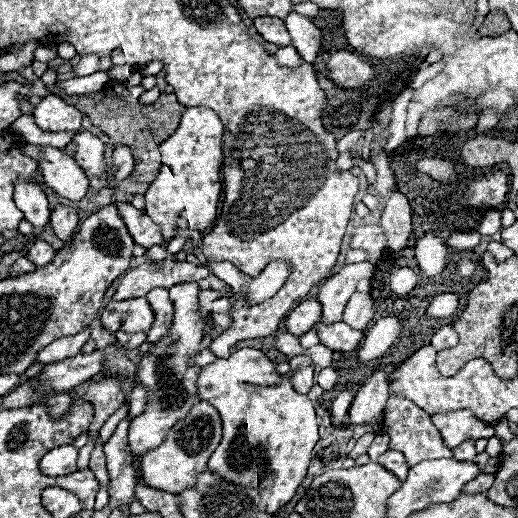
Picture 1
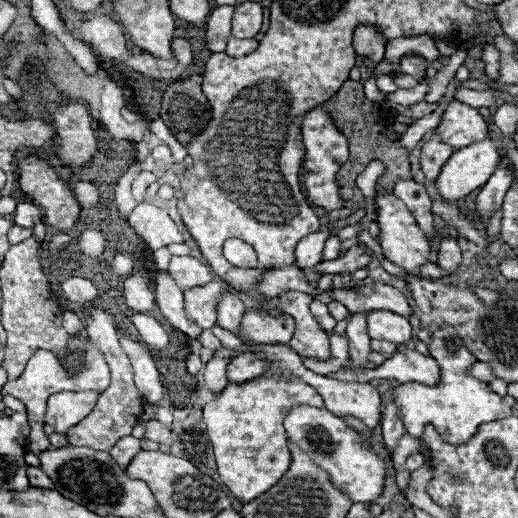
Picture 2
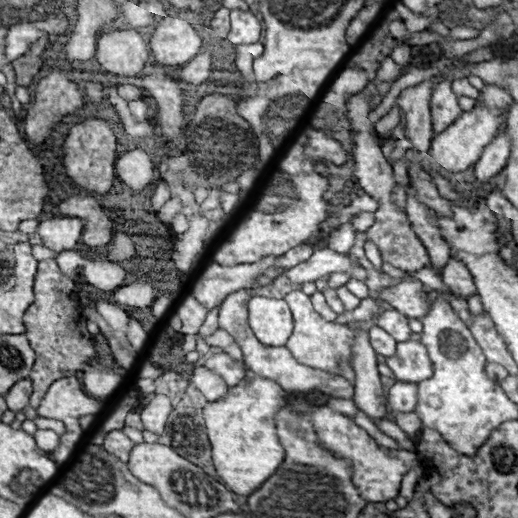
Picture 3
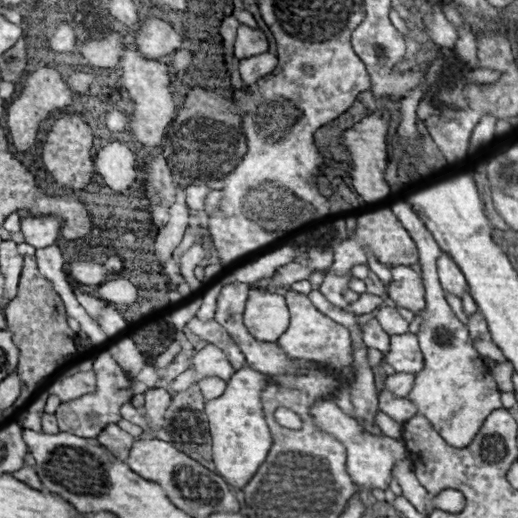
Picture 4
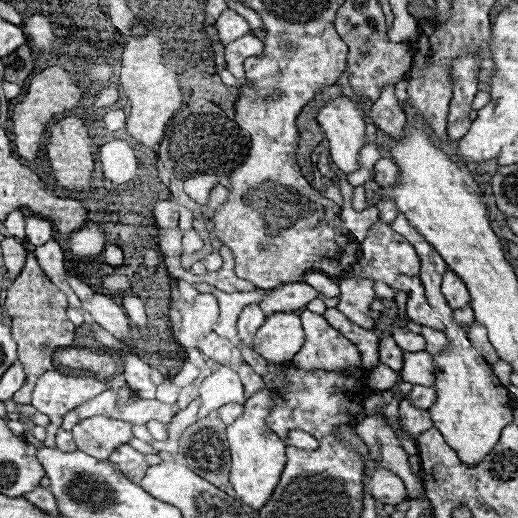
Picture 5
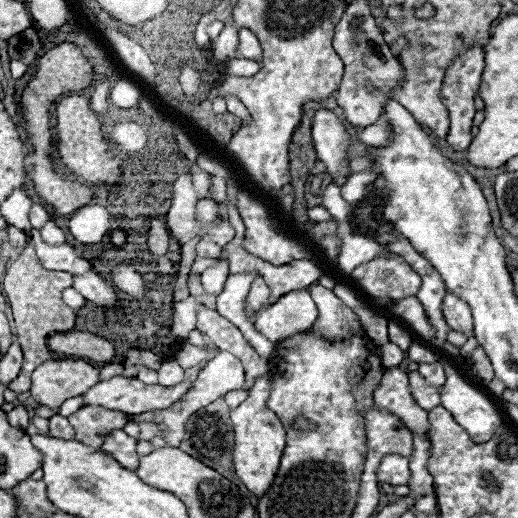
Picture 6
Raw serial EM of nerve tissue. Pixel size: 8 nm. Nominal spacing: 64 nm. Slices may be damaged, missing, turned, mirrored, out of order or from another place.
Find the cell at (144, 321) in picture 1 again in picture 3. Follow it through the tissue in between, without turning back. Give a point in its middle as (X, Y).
(394, 323)

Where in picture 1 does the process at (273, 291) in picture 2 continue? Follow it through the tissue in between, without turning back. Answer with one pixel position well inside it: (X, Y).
(136, 284)

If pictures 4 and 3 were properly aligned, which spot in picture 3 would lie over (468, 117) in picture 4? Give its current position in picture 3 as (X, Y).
(429, 78)

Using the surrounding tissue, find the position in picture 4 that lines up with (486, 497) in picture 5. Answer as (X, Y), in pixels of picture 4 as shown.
(473, 482)

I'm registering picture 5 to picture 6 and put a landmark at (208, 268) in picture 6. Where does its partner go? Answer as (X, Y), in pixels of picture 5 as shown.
(202, 289)

